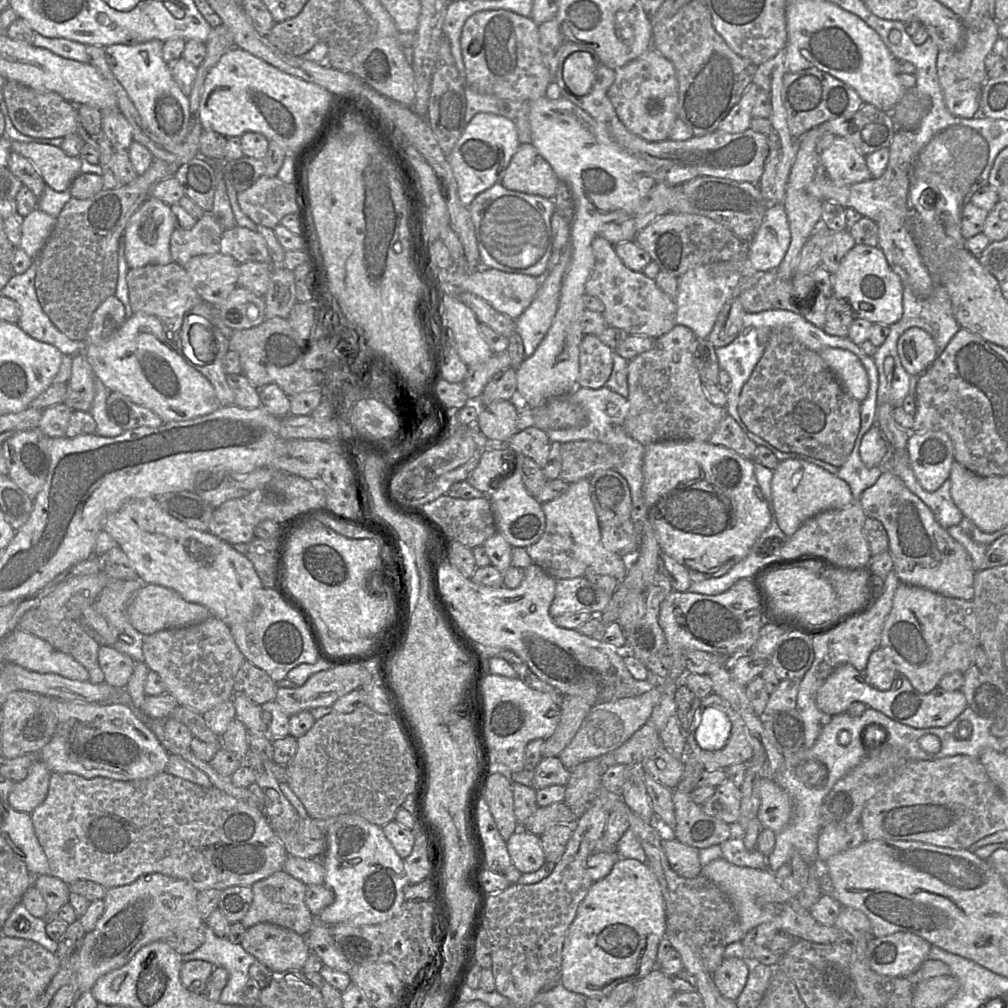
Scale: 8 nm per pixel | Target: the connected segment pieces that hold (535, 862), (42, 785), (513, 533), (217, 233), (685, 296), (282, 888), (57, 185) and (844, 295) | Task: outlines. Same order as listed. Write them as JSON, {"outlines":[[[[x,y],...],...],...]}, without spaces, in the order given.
{"outlines":[[[[523,827],[509,837],[506,846],[512,865],[521,874],[537,871],[546,861],[541,838]]],[[[35,763],[25,779],[15,782],[8,797],[10,806],[32,816],[46,798],[51,775],[52,771],[43,763]]],[[[515,466],[512,472],[504,470],[497,476],[497,482],[491,481],[485,496],[490,501],[498,533],[502,534],[513,548],[526,548],[540,539],[546,525],[542,504],[526,489],[519,466]]],[[[210,212],[198,219],[191,229],[174,229],[170,236],[172,261],[184,265],[194,256],[218,253],[223,231]]],[[[710,265],[696,266],[679,276],[678,290],[675,296],[676,325],[686,326],[698,339],[708,340],[718,314],[728,301],[735,299],[733,292],[742,276],[740,272],[714,275]]],[[[283,870],[253,883],[251,885],[253,900],[240,923],[247,930],[256,924],[271,923],[292,930],[301,936],[305,935],[315,919],[305,904],[306,887],[306,884]]],[[[34,137],[29,142],[12,140],[10,145],[12,151],[19,153],[35,166],[45,185],[55,191],[67,190],[82,173],[80,159],[68,156],[57,145],[40,143]]],[[[855,245],[844,256],[831,280],[832,293],[848,302],[854,319],[862,318],[870,321],[872,325],[879,323],[891,327],[902,317],[904,286],[878,246]]]]}

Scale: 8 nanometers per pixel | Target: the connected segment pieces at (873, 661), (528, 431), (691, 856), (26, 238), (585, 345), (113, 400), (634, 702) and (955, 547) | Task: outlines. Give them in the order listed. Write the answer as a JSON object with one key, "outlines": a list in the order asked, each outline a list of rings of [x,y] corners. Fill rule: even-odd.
{"outlines":[[[[877,647],[870,655],[866,668],[863,670],[866,681],[875,689],[890,689],[898,675],[896,666],[888,650]]],[[[528,427],[518,431],[509,439],[510,448],[538,466],[545,466],[551,450],[552,442],[548,433],[536,427]]],[[[661,839],[661,845],[669,865],[677,874],[685,878],[701,874],[702,865],[697,848],[682,844],[677,839]]],[[[38,206],[21,223],[21,248],[32,259],[36,258],[48,239],[56,218],[42,211]]],[[[596,335],[583,337],[579,347],[579,376],[577,387],[600,388],[609,379],[614,351]]],[[[110,391],[106,403],[110,420],[125,431],[139,427],[157,427],[163,423],[155,412],[134,403],[120,392]]],[[[652,687],[639,696],[623,697],[596,705],[587,714],[571,742],[560,753],[561,762],[567,769],[572,769],[580,763],[616,749],[647,723],[659,699],[659,690]]],[[[884,470],[876,483],[866,489],[858,501],[867,517],[877,519],[885,528],[893,570],[901,583],[948,597],[972,600],[976,570],[970,555],[938,523],[931,509],[895,473]]]]}

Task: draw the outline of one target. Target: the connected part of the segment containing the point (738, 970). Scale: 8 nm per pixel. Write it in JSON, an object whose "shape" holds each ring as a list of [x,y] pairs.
{"shape":[[[723,958],[712,974],[719,992],[728,1000],[736,1001],[740,996],[748,975],[748,962],[742,958]]]}

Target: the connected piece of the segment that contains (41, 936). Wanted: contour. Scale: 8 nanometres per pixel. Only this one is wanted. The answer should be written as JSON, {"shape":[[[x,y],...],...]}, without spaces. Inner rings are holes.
{"shape":[[[17,903],[5,920],[1,934],[33,941],[54,954],[58,943],[47,936],[46,924],[46,920],[34,917],[21,903]]]}

